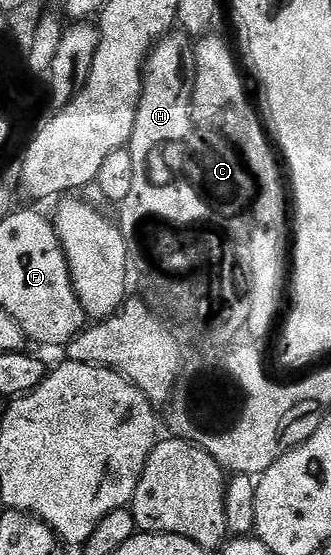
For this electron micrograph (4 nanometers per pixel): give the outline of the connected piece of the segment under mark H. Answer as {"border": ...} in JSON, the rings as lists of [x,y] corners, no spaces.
{"border":[[[176,29],[164,36],[153,47],[144,65],[144,84],[138,101],[138,113],[134,117],[134,133],[128,143],[127,151],[134,157],[134,182],[126,201],[118,204],[121,233],[133,234],[144,220],[150,220],[155,214],[176,219],[200,218],[204,215],[204,204],[196,199],[188,187],[170,184],[163,178],[152,179],[152,163],[160,158],[166,145],[172,139],[185,136],[188,131],[190,102],[185,99],[186,87],[194,80],[196,57],[194,43],[183,31]]]}

